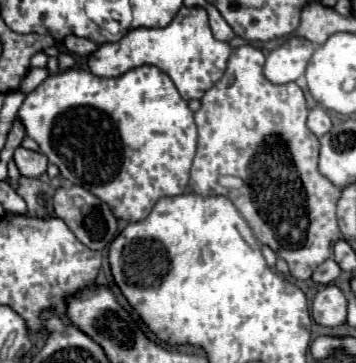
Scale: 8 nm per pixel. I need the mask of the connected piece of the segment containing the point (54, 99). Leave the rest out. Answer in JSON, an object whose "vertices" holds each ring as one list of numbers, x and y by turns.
{"vertices":[[139,66,119,78,99,78,81,68,69,68,57,72,57,76,49,74,47,80,25,96,17,120,65,180,99,196,125,222,145,220,159,198,183,194,189,182,197,148,197,126,193,112,179,96,171,78,157,66]]}

